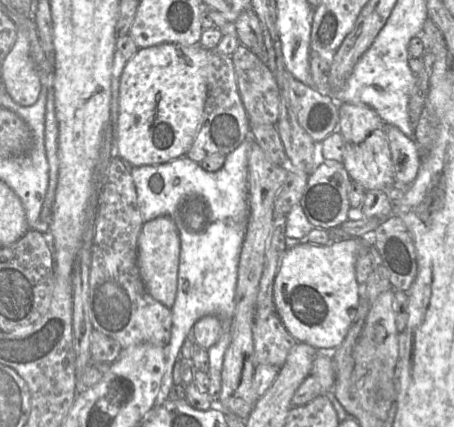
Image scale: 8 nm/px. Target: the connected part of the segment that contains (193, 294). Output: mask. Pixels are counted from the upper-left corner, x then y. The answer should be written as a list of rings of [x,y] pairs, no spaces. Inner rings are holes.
[[[248,136],[235,150],[228,153],[223,166],[215,172],[204,170],[200,163],[187,157],[162,164],[131,167],[143,222],[159,216],[168,216],[175,223],[180,237],[177,295],[171,308],[171,337],[165,348],[166,368],[154,407],[159,407],[168,399],[169,392],[174,386],[174,365],[184,341],[191,335],[194,324],[204,316],[216,316],[229,327],[234,317],[238,263],[248,223],[248,155],[251,140],[252,137]]]

